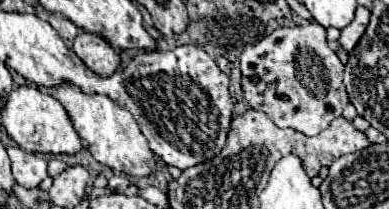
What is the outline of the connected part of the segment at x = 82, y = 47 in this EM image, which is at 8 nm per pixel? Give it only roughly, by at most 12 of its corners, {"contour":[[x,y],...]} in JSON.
{"contour":[[81,32],[71,50],[89,70],[111,76],[119,54],[99,34]]}

